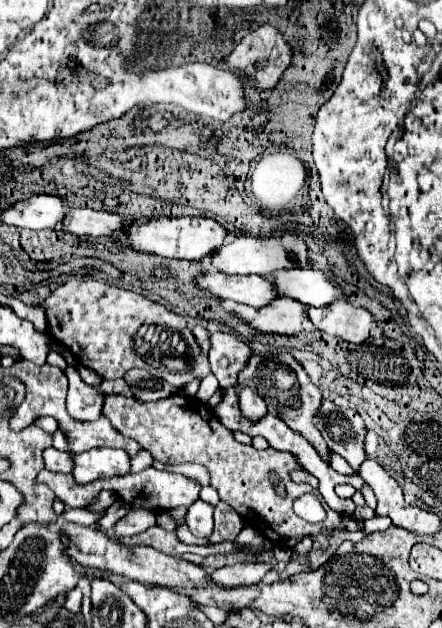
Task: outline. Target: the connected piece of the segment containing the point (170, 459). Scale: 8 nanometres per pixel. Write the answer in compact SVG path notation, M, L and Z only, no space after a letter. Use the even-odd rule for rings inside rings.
M107 395L105 397L105 405L103 405L103 415L107 415L113 423L115 429L119 429L123 435L135 439L141 447L145 447L155 459L163 461L163 463L183 463L183 459L187 461L197 461L201 465L205 465L211 473L211 485L219 489L219 495L221 495L221 501L229 503L247 523L251 523L253 527L257 527L273 545L277 547L285 547L285 549L291 549L295 547L303 535L313 535L313 539L317 541L319 549L327 549L329 547L329 541L335 533L345 533L347 527L343 525L343 515L325 507L327 509L327 519L319 525L311 525L307 521L303 521L295 511L293 511L293 501L305 493L313 493L313 487L307 485L307 483L294 483L291 478L291 471L295 469L303 469L303 465L299 463L299 459L293 455L293 453L287 453L287 451L277 451L273 447L267 447L263 451L257 451L253 449L251 445L243 445L243 443L237 443L233 439L233 433L227 431L227 427L223 427L223 423L219 423L219 419L215 417L215 413L207 407L207 405L199 405L197 399L191 399L191 397L181 397L181 395L171 395L167 399L159 399L159 401L135 401L135 399L127 399L127 397L121 397L121 395ZM269 471L277 471L279 477L285 487L287 487L287 497L277 497L275 491L273 491L273 485L269 481Z

